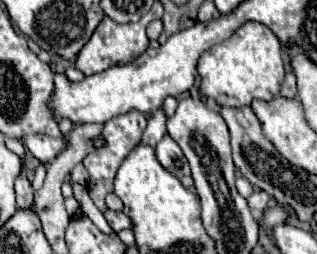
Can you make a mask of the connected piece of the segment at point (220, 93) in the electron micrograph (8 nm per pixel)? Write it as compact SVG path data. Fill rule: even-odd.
M261 22L243 24L231 38L215 44L199 60L201 90L221 106L245 106L253 98L273 100L279 96L283 70L283 46L279 38Z

